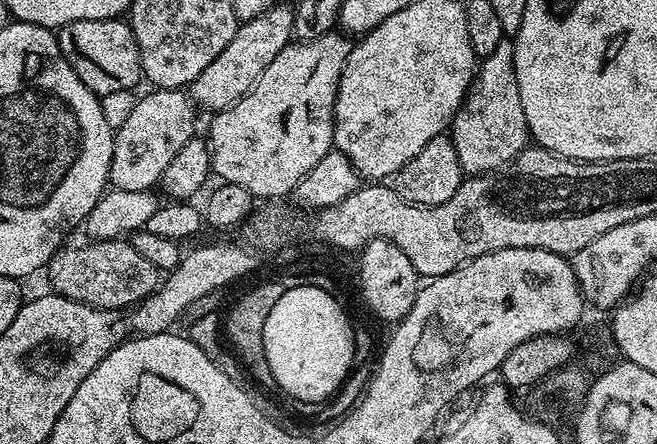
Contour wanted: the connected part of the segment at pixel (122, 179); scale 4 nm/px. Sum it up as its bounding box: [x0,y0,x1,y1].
[108,88,198,192]

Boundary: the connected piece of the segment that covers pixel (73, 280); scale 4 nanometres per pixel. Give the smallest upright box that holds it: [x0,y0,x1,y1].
[46,239,161,310]

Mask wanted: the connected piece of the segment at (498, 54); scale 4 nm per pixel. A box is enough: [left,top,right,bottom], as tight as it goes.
[450,38,530,176]

